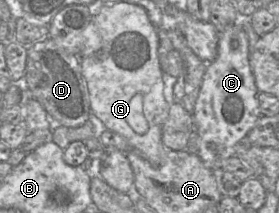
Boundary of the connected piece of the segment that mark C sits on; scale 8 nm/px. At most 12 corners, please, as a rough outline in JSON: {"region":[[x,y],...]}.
{"region":[[239,18],[219,33],[193,119],[212,171],[262,116]]}

